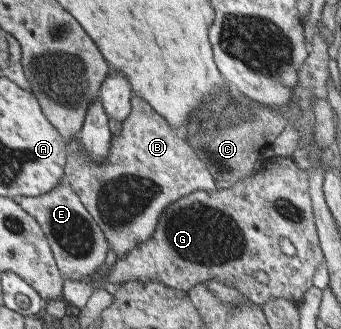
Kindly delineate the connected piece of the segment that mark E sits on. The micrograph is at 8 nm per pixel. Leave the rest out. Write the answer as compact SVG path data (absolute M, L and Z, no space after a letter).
M68 183L55 186L47 194L18 197L16 202L39 224L63 279L81 280L93 276L95 269L103 263L107 255L108 240L96 220L86 210L80 196Z

